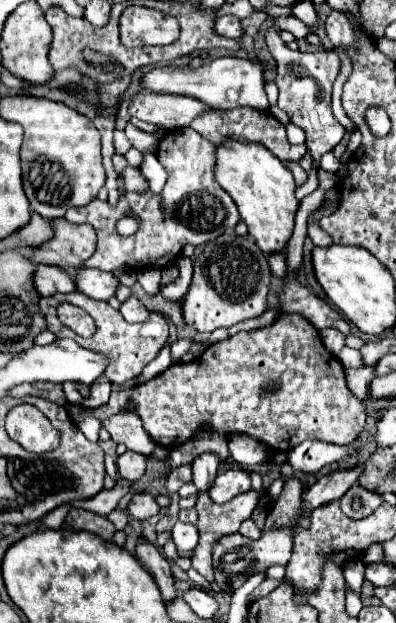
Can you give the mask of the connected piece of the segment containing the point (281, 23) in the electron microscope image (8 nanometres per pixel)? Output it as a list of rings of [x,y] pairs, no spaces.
[[[273,16],[273,26],[277,30],[289,30],[295,38],[303,38],[305,36],[305,28],[297,22],[295,16]]]

